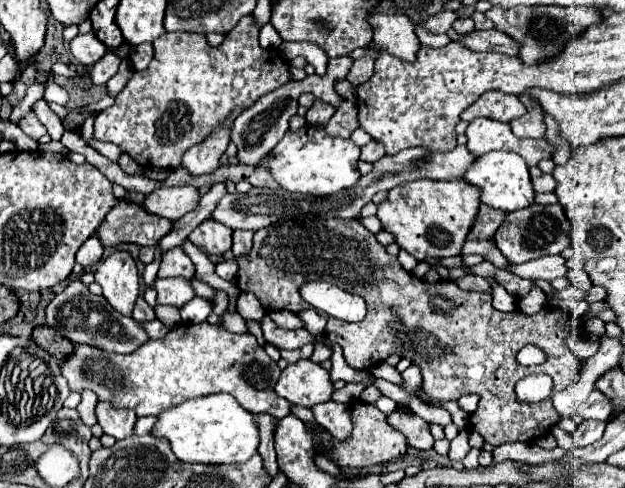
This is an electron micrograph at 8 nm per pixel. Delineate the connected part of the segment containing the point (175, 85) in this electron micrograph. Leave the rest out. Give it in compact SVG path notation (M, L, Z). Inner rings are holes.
M252 17L240 19L240 23L226 35L220 47L210 47L200 33L164 33L154 43L154 59L144 71L136 71L128 85L118 93L114 105L104 109L94 121L94 135L100 141L114 141L124 153L128 153L142 167L176 169L186 149L200 143L210 131L228 117L234 107L250 107L260 95L274 91L290 81L288 61L284 61L276 49L264 51L258 45L258 27Z

